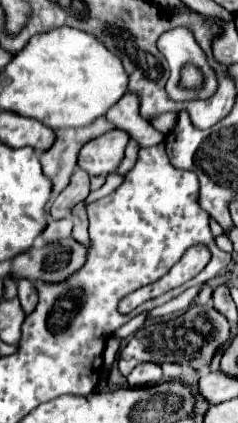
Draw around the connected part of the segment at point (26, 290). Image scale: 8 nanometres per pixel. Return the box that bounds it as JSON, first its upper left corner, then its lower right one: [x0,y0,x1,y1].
[18,279,36,315]

